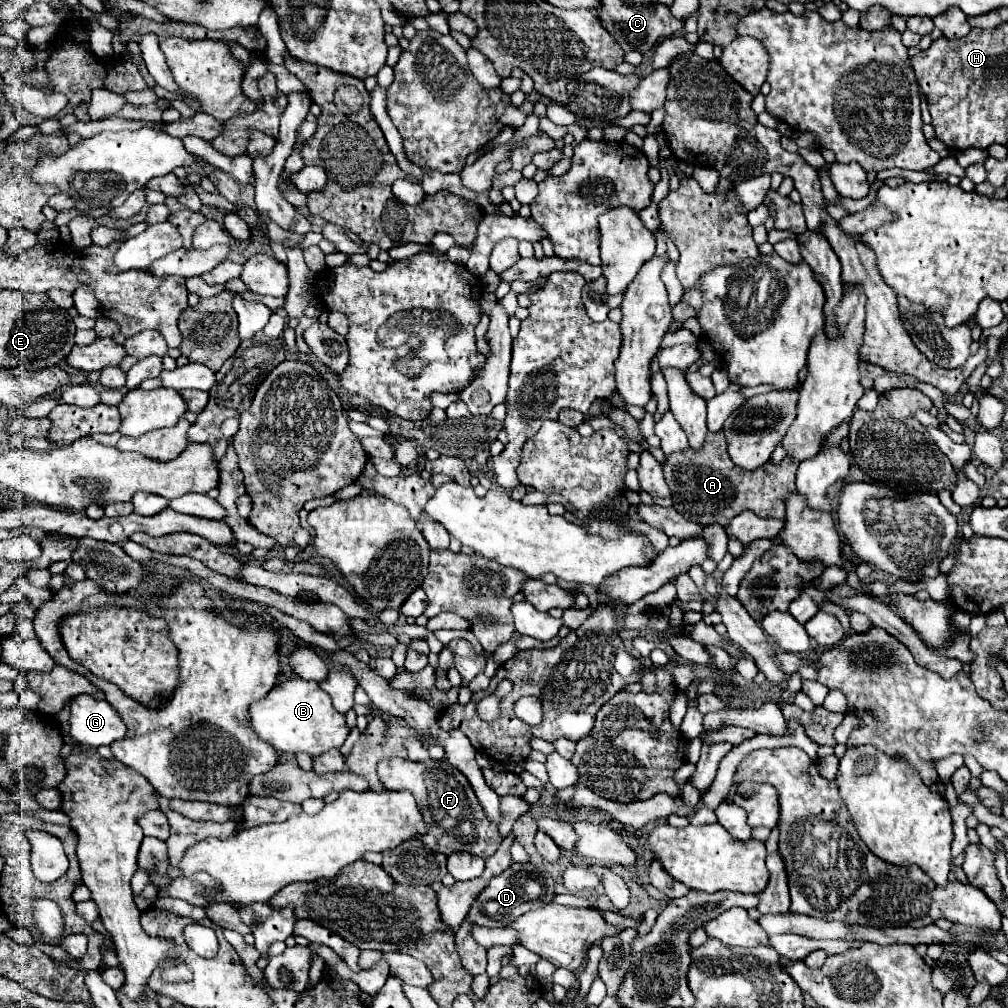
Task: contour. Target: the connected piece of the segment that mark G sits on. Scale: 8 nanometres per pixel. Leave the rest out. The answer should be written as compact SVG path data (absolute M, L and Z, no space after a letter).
M77 696L71 700L71 718L69 734L77 744L103 746L121 740L127 732L119 714L105 702L95 700L93 696Z

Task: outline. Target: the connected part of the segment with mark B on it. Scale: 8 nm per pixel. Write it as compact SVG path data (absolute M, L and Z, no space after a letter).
M301 678L279 682L263 700L253 702L249 708L249 724L253 732L277 752L305 752L313 758L331 748L339 748L349 734L345 716L335 712L331 698L319 688L317 682L305 682Z

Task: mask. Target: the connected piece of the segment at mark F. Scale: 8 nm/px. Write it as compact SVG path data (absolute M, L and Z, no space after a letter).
M393 758L381 760L377 764L377 774L387 790L407 790L415 796L427 828L425 834L419 834L419 840L427 844L427 848L445 856L451 856L453 852L469 852L483 860L495 854L503 838L497 832L497 826L485 818L471 784L457 768L451 768L451 764L447 764L445 760L411 762Z

